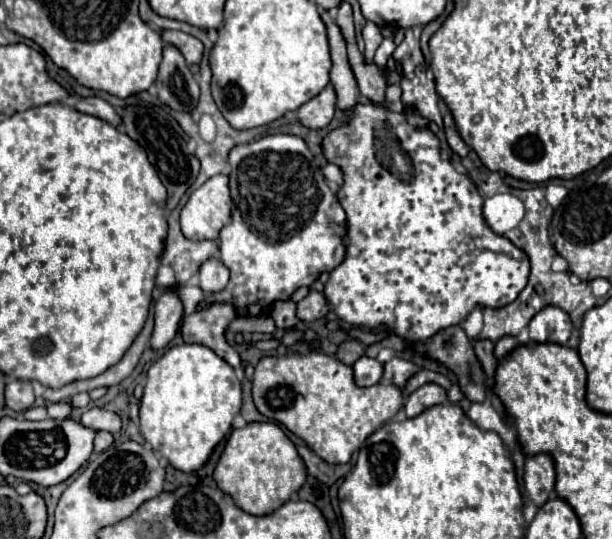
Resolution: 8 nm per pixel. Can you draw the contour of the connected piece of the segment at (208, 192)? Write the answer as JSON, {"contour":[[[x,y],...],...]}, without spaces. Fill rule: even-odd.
{"contour":[[[219,174],[209,178],[203,186],[199,186],[187,200],[181,210],[181,230],[183,236],[189,240],[215,240],[219,230],[229,224],[231,220],[231,196],[229,196],[229,178]]]}

